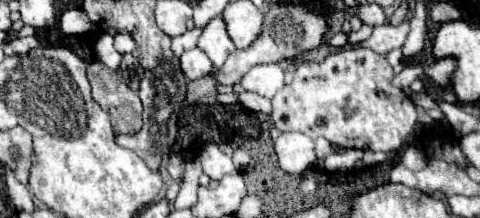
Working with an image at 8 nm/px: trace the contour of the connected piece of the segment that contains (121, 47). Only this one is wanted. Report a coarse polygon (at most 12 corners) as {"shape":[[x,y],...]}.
{"shape":[[129,33],[115,35],[119,53],[133,53],[135,41]]}

